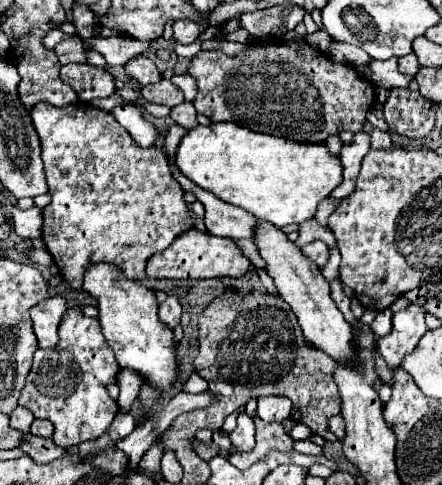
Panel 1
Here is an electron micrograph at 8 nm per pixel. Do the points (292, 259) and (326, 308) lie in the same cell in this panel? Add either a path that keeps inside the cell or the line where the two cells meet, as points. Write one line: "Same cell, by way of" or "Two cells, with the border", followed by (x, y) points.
Same cell, by way of (313, 284)

